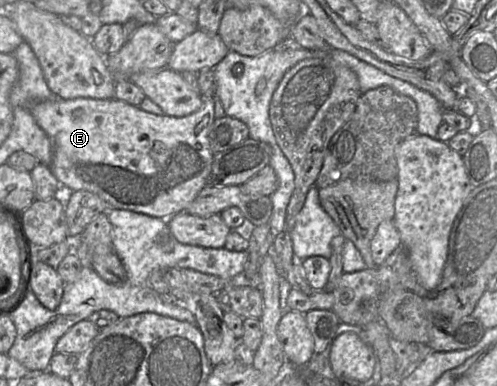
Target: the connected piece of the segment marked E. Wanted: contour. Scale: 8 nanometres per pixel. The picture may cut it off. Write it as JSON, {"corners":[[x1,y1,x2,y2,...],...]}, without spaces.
{"corners":[[57,96,37,102,31,107,31,114,36,123,42,128,50,139,52,147,52,161,49,165,51,172,66,191,86,190,97,194,111,207,143,213,152,217,168,219,178,213,184,212,186,207,196,198,199,192,207,185,207,178,211,171,213,152,210,149,209,135,214,123,215,97,202,96,202,105,196,112,185,117,171,117,167,115,155,115,142,110,125,101,114,98,74,98,62,99]]}

